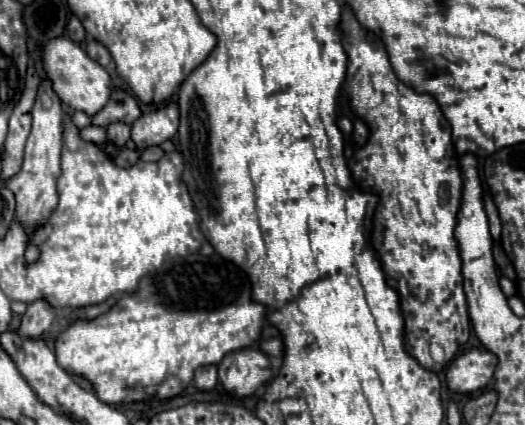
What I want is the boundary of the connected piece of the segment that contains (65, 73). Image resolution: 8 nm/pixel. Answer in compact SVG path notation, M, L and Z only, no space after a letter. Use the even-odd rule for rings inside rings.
M66 37L52 39L52 43L48 43L48 47L44 47L44 71L46 71L48 79L52 79L56 95L62 99L62 103L70 105L74 111L84 111L86 115L92 117L110 99L112 79L110 79L108 71L102 65L98 65L96 61L92 61L80 49L80 45L72 43Z

